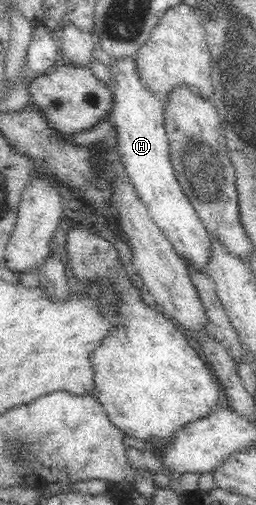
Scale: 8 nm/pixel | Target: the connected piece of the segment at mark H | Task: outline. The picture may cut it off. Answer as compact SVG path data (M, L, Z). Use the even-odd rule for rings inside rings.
M134 59L116 61L116 67L111 68L111 71L117 82L116 87L111 87L114 90L114 106L109 118L118 130L118 153L131 185L147 214L171 243L179 258L188 265L189 270L208 275L215 285L213 276L209 274L214 241L175 175L171 163L170 141L164 124L164 102L141 86L135 74Z

